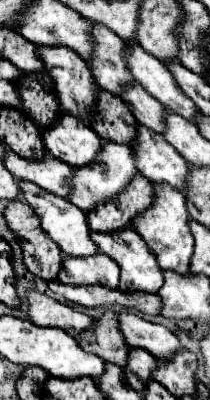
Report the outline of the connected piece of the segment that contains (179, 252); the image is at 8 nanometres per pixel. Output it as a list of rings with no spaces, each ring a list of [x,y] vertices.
[[[156,187],[160,191],[160,203],[136,223],[136,231],[142,235],[142,239],[152,247],[152,251],[158,257],[158,263],[164,271],[174,271],[178,275],[190,273],[190,261],[194,251],[194,237],[190,231],[190,213],[186,209],[186,195],[182,191],[168,191],[168,187]]]

